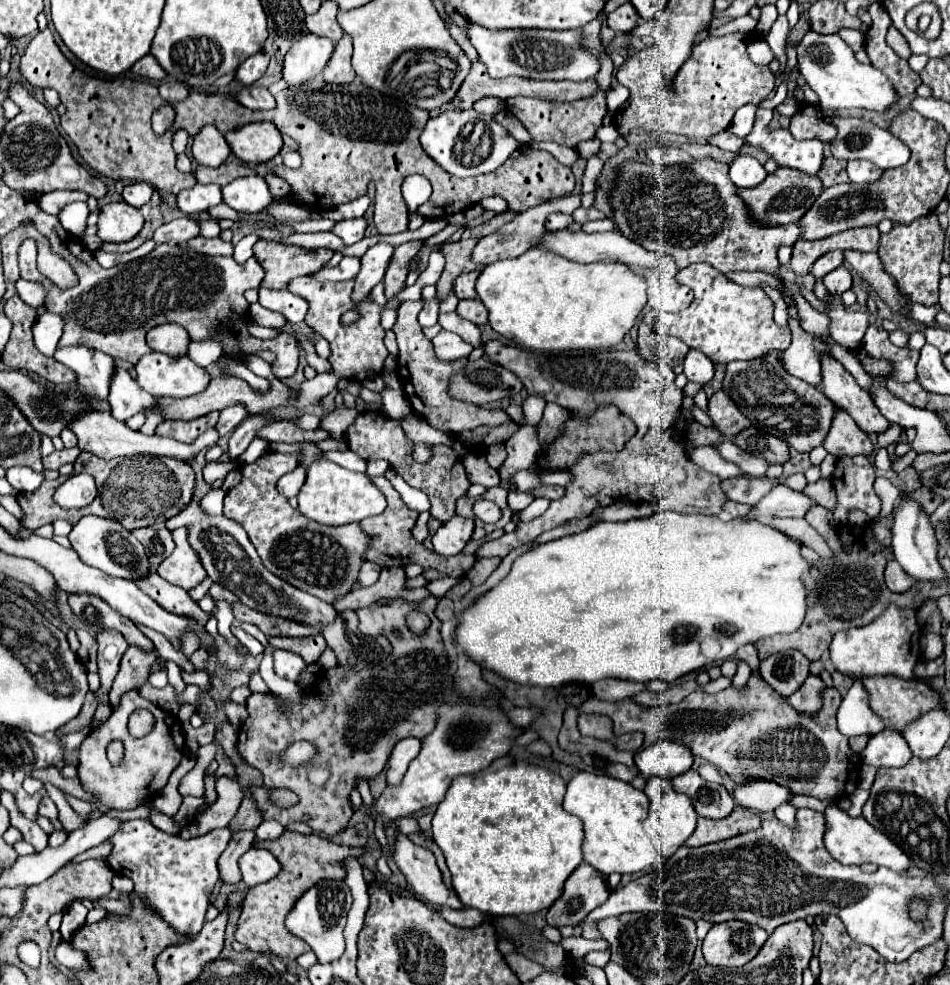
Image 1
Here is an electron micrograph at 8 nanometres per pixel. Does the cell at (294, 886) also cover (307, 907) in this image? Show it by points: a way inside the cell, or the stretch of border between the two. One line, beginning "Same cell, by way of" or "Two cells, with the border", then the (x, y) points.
Two cells, with the border (285, 924), (288, 914), (291, 914), (296, 902), (301, 899), (302, 894), (305, 894), (312, 886), (316, 886), (316, 884), (324, 881)

